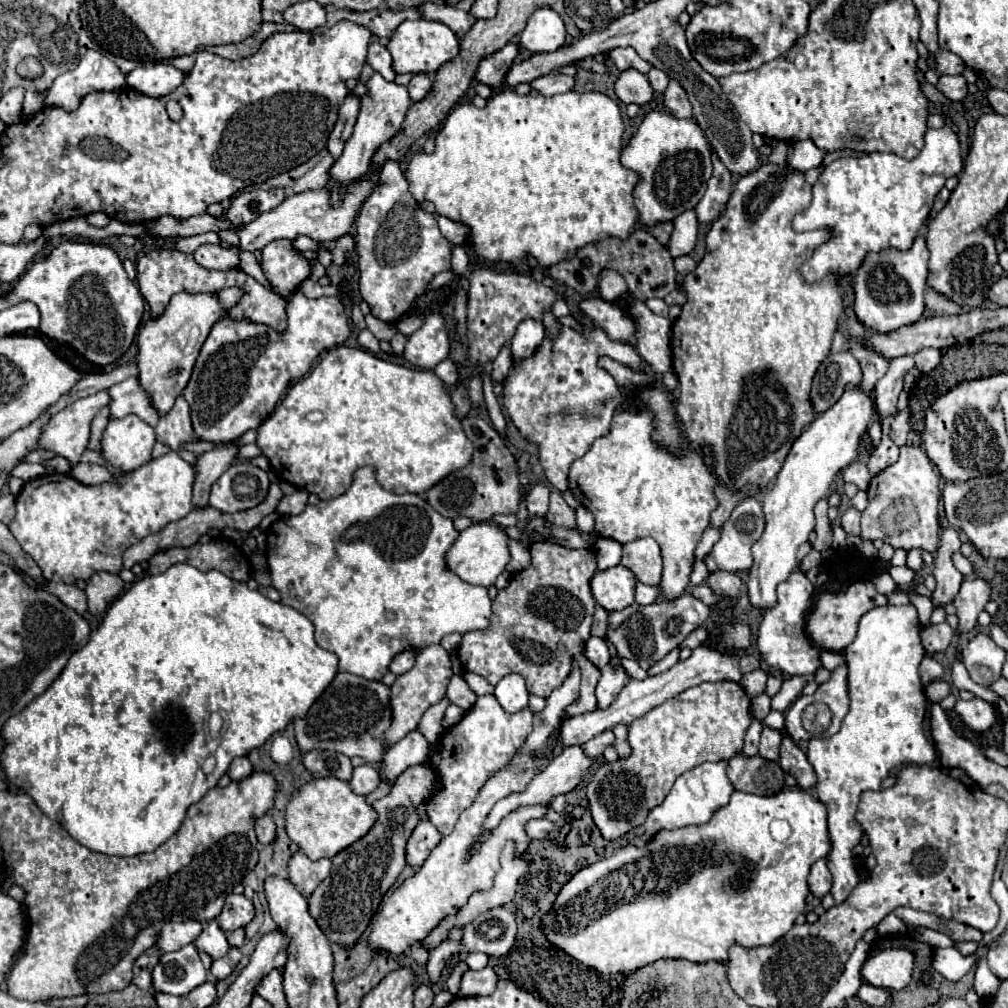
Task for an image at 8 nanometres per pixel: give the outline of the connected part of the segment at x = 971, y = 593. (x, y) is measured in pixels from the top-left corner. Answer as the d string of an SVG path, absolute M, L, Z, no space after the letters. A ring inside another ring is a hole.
M964 578L958 596L954 598L956 616L960 618L958 632L968 632L976 626L978 614L990 600L990 582L984 578Z

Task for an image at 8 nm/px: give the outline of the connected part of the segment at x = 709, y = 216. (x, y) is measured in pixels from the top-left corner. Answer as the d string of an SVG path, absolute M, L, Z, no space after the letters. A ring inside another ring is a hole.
M712 150L712 166L714 166L712 178L708 180L702 200L694 208L700 224L710 224L712 220L716 220L720 216L720 212L726 208L726 202L732 194L732 174L720 162L720 158L716 156L714 150Z

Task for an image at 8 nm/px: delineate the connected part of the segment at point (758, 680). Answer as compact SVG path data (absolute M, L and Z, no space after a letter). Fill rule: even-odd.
M756 670L756 672L750 672L746 674L742 680L740 680L740 686L746 690L746 694L752 698L752 696L758 696L764 686L766 686L766 672L764 670Z

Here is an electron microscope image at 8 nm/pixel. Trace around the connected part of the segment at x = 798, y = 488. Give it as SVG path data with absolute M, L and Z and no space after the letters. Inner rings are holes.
M846 388L842 398L824 414L818 414L814 422L808 424L794 440L782 470L778 472L770 490L764 492L762 506L766 514L766 528L760 540L752 546L754 564L748 580L750 602L760 610L774 604L776 586L786 580L790 572L794 572L798 562L796 550L814 530L814 506L818 500L828 498L830 484L834 482L836 474L856 460L862 434L866 432L872 414L872 396L864 394L860 388Z

